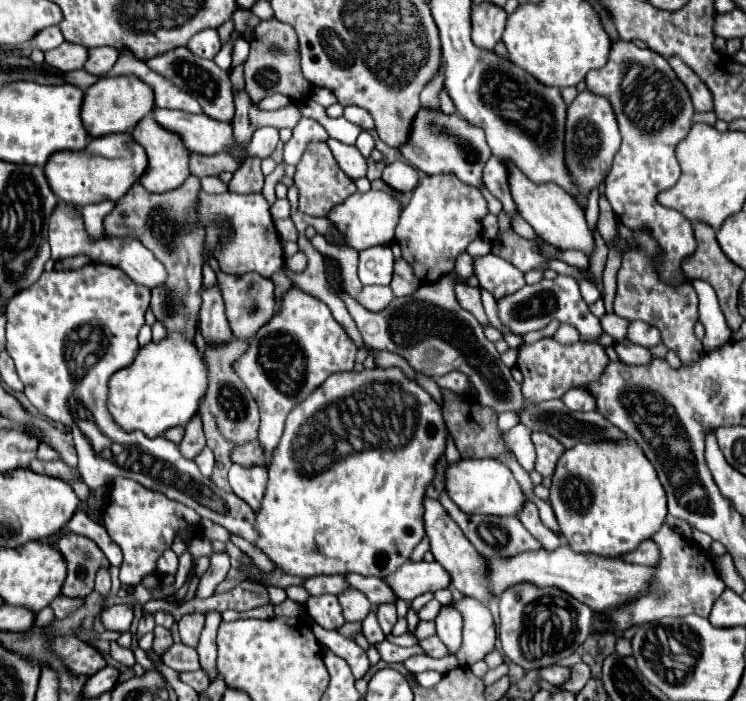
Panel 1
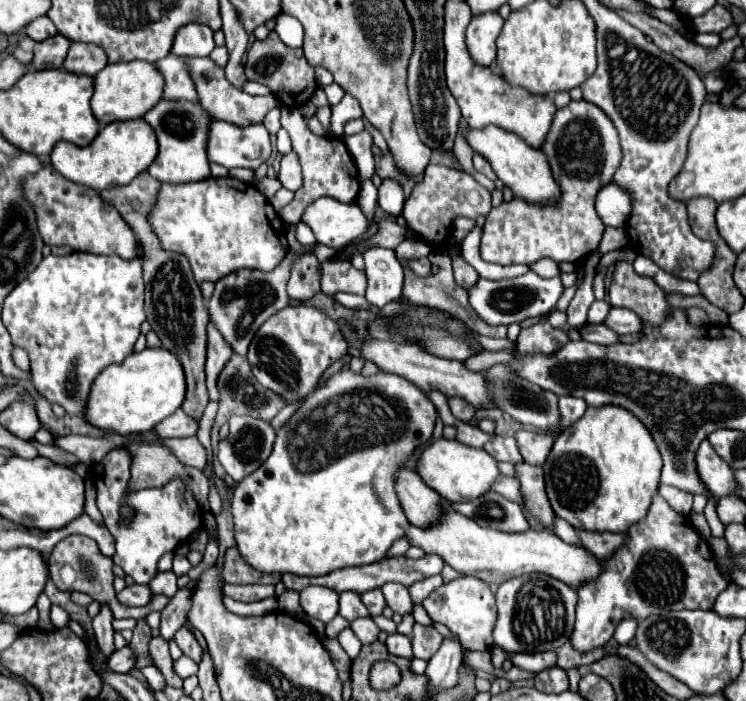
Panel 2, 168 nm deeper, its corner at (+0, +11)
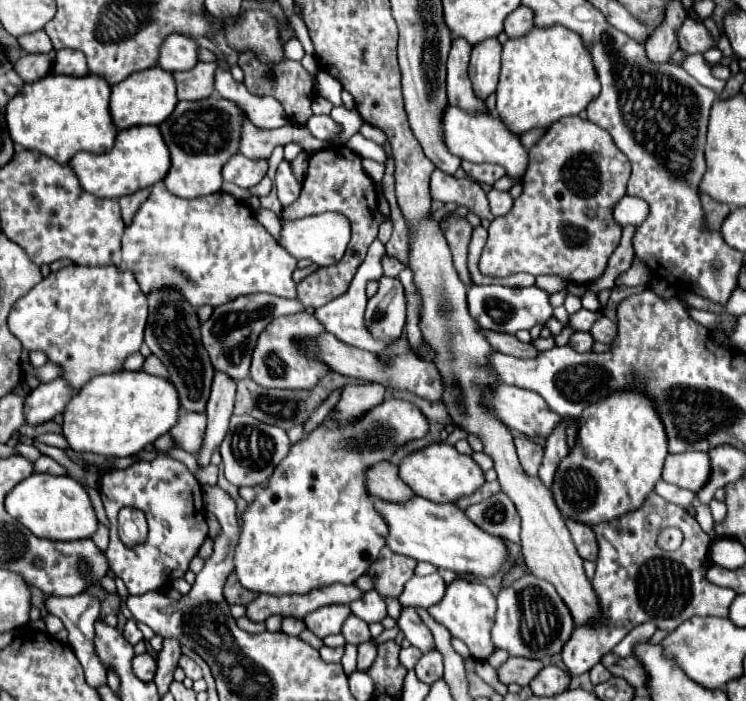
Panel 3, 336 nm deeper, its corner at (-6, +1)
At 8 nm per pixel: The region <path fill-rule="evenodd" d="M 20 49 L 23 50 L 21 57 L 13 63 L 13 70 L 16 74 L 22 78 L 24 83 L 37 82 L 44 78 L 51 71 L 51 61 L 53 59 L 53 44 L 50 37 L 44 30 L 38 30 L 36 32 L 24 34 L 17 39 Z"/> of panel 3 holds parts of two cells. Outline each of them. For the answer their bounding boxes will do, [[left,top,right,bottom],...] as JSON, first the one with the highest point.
[[17,29,53,55],[13,53,53,83]]

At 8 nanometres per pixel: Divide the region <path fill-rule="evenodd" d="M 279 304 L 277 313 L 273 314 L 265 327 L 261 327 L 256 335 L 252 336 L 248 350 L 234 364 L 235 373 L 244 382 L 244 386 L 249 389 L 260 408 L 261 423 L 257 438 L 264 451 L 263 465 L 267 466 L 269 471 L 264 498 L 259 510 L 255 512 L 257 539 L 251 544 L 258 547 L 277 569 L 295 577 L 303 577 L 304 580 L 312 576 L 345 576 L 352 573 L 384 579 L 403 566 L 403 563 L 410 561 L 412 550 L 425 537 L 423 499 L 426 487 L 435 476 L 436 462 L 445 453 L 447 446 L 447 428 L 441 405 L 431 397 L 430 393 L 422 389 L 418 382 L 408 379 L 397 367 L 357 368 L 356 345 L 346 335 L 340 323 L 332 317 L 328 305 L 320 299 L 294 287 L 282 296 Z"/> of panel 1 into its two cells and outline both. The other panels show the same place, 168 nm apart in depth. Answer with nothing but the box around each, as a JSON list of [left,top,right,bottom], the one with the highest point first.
[[234,287,357,466],[251,367,447,580]]

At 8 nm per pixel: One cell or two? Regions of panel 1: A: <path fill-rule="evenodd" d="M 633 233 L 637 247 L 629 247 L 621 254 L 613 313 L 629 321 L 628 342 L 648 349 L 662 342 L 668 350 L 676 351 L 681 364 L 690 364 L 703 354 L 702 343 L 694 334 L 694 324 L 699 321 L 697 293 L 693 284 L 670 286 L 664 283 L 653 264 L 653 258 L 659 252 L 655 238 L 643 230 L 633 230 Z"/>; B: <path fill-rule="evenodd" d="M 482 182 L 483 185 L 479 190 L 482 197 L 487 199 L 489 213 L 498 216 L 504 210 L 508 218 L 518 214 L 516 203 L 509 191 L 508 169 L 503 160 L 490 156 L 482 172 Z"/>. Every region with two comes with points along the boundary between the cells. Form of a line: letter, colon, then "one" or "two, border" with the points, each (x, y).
A: two, border (629, 322), (639, 319), (651, 324), (659, 332), (661, 341)
B: two, border (483, 184), (500, 202), (503, 209)

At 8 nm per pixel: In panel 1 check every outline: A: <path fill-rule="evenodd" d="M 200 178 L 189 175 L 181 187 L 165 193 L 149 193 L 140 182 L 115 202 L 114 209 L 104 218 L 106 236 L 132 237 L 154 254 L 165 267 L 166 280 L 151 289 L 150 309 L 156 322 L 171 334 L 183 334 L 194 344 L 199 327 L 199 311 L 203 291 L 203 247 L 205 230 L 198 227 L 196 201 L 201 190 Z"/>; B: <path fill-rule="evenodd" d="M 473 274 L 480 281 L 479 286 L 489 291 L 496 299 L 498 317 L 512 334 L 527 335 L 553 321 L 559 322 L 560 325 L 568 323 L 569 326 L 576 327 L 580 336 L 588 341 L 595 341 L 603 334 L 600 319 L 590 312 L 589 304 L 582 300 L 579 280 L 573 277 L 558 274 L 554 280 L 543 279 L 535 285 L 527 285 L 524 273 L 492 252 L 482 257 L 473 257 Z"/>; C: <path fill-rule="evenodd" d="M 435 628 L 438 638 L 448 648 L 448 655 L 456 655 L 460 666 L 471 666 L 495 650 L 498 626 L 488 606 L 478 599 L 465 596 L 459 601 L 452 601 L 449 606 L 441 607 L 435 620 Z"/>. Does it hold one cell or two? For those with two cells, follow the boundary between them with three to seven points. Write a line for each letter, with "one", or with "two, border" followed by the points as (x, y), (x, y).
A: one
B: two, border (526, 284), (511, 294), (506, 294), (496, 300)
C: two, border (449, 606), (459, 613), (462, 620), (462, 638), (455, 654)

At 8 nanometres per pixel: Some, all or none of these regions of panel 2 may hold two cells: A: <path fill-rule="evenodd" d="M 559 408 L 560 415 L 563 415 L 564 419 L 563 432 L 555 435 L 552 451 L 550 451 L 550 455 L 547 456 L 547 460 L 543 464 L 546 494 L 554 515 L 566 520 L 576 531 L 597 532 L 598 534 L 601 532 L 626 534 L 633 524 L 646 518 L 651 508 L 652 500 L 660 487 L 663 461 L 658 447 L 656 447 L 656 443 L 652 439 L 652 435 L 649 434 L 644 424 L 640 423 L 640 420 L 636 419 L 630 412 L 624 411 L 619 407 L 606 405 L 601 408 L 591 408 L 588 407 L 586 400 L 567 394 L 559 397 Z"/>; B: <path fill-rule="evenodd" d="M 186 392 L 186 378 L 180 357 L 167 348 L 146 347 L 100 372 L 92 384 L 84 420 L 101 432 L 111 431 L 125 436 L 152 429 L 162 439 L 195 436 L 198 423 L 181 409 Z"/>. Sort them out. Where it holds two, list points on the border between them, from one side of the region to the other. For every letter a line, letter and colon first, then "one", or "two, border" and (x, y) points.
A: two, border (588, 407), (576, 421), (563, 429)
B: two, border (180, 409), (164, 417), (153, 429)

